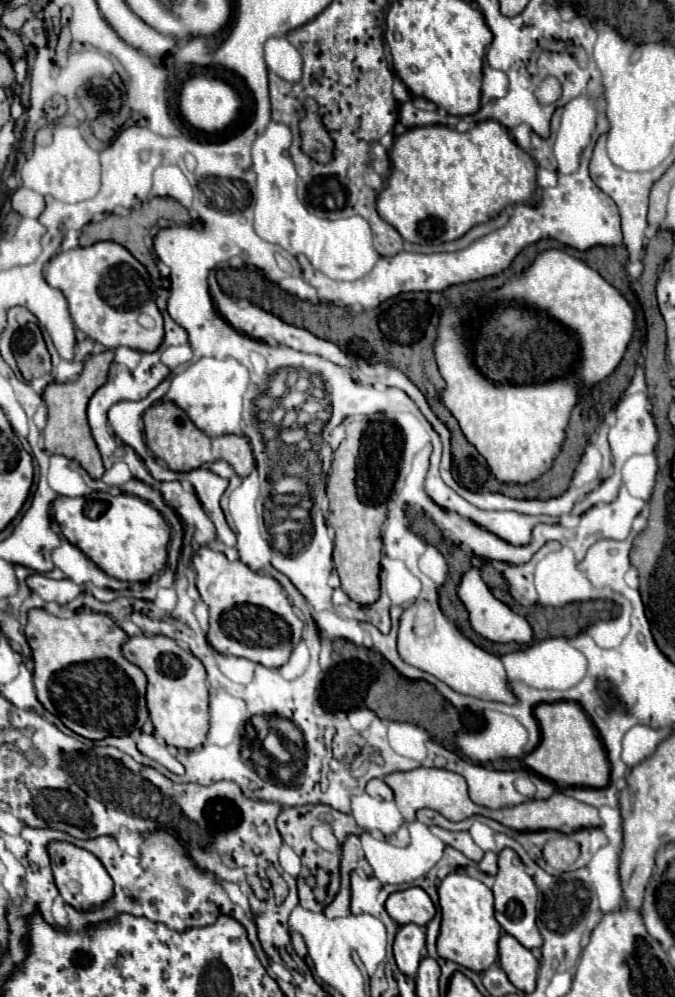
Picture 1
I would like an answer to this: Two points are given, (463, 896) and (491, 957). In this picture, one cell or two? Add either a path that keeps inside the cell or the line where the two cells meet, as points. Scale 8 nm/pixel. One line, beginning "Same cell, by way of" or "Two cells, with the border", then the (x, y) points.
Same cell, by way of (473, 904), (479, 926), (486, 936)

